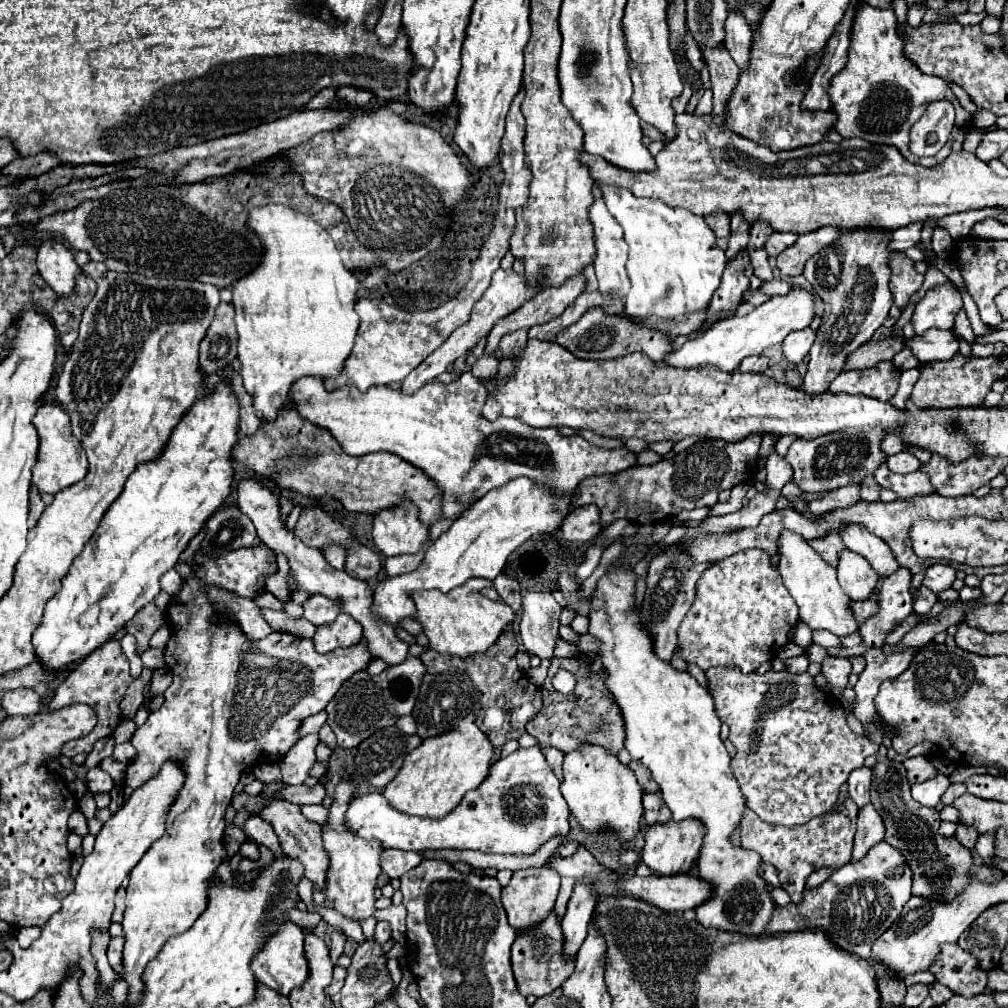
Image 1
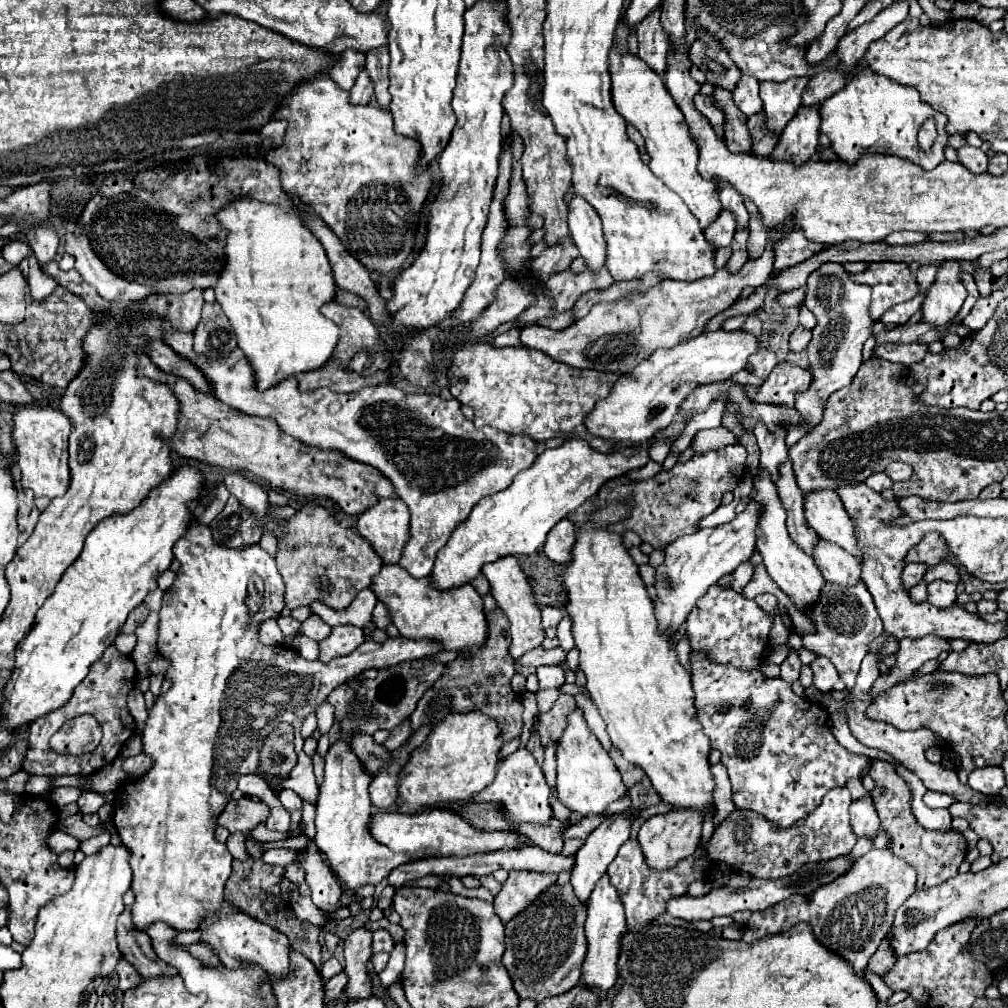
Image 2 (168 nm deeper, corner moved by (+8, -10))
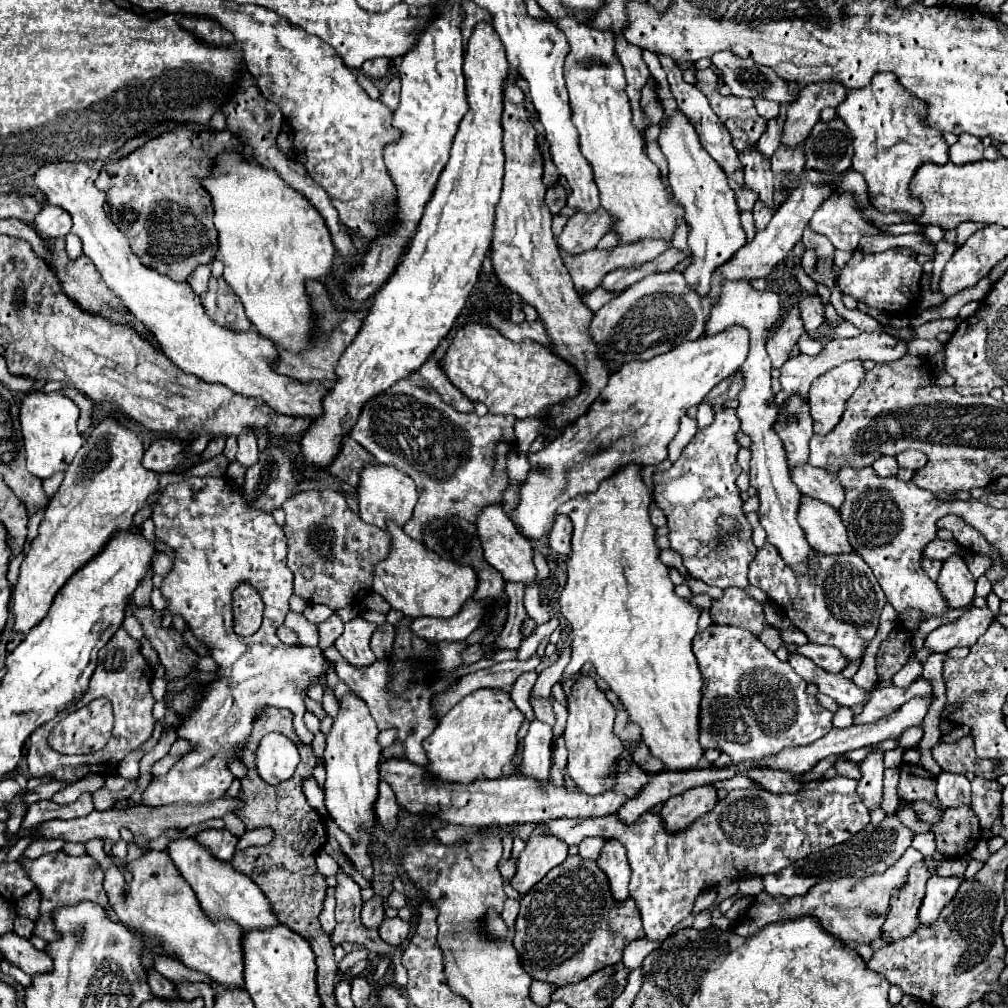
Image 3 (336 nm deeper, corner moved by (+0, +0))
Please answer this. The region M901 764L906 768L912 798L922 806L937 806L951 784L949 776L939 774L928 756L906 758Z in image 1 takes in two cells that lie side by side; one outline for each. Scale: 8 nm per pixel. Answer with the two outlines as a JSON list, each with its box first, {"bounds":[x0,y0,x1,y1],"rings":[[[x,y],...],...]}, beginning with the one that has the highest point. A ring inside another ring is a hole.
[{"bounds":[901,756,938,785],"rings":[[[928,756],[906,758],[901,764],[906,768],[905,776],[910,785],[921,784],[921,782],[938,775],[938,770],[931,764]]]},{"bounds":[911,775,951,807],"rings":[[[935,775],[921,784],[911,785],[911,796],[918,803],[926,807],[935,807],[941,802],[944,792],[951,784],[949,776]]]}]

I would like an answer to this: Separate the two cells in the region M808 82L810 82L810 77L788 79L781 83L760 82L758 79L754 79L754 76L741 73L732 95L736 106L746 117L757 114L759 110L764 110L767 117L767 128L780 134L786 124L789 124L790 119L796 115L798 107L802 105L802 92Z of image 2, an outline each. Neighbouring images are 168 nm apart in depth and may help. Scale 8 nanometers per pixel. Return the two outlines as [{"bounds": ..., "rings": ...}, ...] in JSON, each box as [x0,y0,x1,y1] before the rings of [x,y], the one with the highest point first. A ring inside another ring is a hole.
[{"bounds":[732,73,763,117],"rings":[[[741,73],[740,79],[732,91],[736,106],[746,117],[763,110],[763,102],[759,96],[759,85],[760,81],[754,79],[754,76]]]},{"bounds":[759,77,810,132],"rings":[[[810,77],[788,79],[785,82],[760,82],[759,96],[766,112],[767,128],[782,132],[790,119],[796,115],[798,107],[802,105],[802,92],[810,82]]]}]

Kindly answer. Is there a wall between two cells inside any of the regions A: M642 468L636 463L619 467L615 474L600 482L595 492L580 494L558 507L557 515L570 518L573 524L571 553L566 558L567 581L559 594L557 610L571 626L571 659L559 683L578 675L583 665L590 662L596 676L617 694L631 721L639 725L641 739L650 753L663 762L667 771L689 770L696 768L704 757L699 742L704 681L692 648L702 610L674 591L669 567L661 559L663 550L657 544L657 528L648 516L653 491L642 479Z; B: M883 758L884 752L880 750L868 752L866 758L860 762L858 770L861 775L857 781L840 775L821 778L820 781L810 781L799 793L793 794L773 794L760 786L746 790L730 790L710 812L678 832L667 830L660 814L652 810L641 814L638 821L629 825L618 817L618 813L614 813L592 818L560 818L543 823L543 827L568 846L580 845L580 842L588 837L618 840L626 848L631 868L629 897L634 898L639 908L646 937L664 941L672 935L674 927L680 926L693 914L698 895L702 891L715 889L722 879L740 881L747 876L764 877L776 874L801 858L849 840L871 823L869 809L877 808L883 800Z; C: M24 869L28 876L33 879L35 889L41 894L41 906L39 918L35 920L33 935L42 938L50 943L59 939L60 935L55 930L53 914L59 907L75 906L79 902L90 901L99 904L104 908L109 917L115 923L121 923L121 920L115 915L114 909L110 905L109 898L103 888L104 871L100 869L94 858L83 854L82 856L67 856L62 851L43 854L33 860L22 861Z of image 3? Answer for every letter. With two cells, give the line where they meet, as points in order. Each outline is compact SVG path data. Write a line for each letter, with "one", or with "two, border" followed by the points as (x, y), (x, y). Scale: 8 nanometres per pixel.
A: one
B: two, border (857, 781), (856, 793), (868, 809)
C: one

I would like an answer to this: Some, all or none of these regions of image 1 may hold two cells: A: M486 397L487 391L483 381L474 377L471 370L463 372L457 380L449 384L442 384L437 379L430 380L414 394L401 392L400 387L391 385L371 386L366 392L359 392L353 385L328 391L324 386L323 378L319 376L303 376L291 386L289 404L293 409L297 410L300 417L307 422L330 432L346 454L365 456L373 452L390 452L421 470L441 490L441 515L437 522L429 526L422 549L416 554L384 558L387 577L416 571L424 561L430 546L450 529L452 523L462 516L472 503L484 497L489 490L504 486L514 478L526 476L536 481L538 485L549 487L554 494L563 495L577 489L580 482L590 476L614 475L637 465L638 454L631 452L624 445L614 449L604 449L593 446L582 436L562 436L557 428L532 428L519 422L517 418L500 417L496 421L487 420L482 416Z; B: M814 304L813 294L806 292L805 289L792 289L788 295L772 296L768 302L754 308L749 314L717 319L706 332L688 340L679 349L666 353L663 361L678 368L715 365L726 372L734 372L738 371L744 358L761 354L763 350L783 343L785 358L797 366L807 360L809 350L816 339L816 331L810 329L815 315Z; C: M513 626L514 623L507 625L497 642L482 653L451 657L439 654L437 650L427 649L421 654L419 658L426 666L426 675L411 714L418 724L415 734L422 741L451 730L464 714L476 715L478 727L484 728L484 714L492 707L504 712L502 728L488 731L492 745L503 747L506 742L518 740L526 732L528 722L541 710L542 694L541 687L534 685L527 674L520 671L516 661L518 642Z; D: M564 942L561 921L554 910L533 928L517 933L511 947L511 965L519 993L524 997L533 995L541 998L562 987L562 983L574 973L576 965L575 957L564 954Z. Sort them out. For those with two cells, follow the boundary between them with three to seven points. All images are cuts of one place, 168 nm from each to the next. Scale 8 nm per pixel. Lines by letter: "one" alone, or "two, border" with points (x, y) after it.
A: one
B: two, border (809, 327), (794, 330), (783, 343)
C: one
D: one

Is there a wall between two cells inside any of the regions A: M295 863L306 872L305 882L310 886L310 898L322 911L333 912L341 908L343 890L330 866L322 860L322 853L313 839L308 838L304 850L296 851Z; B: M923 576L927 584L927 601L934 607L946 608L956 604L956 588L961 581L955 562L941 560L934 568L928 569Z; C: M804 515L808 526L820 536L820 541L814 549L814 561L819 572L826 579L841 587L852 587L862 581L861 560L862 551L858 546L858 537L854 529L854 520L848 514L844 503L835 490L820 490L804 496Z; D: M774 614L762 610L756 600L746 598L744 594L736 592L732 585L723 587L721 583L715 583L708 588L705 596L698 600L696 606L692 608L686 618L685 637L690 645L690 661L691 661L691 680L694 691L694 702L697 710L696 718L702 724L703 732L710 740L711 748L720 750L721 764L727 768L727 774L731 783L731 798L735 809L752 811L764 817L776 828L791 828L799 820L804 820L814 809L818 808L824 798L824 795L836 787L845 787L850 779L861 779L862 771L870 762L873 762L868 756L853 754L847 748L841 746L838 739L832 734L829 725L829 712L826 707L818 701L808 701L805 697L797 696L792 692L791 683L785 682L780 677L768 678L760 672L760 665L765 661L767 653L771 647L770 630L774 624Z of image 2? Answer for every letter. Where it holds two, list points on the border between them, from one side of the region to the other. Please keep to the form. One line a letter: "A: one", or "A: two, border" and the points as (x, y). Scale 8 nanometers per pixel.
A: one
B: two, border (927, 585), (934, 579), (951, 581), (956, 585)
C: two, border (821, 539), (835, 543), (860, 561)
D: two, border (691, 651), (694, 650), (702, 653), (711, 662), (730, 663), (743, 670), (758, 670)

